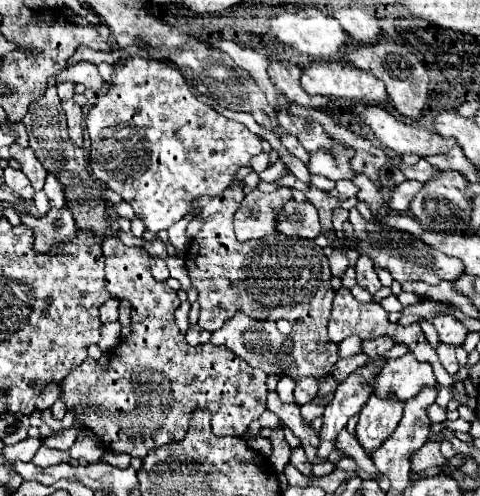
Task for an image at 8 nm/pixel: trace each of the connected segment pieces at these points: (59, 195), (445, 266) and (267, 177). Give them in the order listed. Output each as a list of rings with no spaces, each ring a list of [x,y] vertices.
[[[47,175],[43,191],[45,191],[47,199],[49,199],[49,209],[61,209],[65,205],[61,183],[57,183],[57,179],[53,179],[53,175]]]
[[[355,207],[349,211],[349,221],[353,225],[355,239],[361,239],[361,243],[355,245],[355,241],[347,241],[347,245],[353,245],[355,249],[359,249],[359,253],[369,255],[375,265],[389,269],[393,279],[399,283],[425,281],[425,283],[437,285],[443,279],[455,281],[463,273],[463,263],[457,261],[457,257],[447,257],[445,253],[435,251],[435,249],[423,245],[421,241],[415,241],[415,237],[409,237],[407,233],[391,231],[391,229],[387,229],[383,225],[375,225],[375,223],[365,223]]]
[[[279,159],[277,163],[273,163],[273,165],[269,165],[265,171],[261,171],[259,173],[259,179],[261,181],[275,181],[277,177],[281,177],[285,173],[285,163]]]

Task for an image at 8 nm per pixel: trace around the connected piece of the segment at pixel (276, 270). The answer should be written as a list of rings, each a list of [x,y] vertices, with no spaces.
[[[237,179],[217,197],[201,197],[191,205],[191,211],[199,209],[195,219],[201,221],[201,231],[185,251],[185,267],[199,293],[201,309],[197,325],[213,333],[235,313],[245,313],[261,321],[287,319],[293,327],[289,333],[289,359],[295,373],[287,371],[285,377],[293,381],[321,377],[329,373],[339,359],[339,345],[327,337],[327,321],[335,297],[329,259],[315,241],[285,237],[283,233],[239,243],[233,233],[233,215],[244,197],[243,183]]]

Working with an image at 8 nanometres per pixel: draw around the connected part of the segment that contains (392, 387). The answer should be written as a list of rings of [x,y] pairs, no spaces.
[[[407,353],[403,357],[387,361],[387,365],[371,381],[371,385],[373,391],[381,397],[395,393],[397,399],[407,401],[423,389],[435,387],[437,381],[433,375],[433,367],[429,363],[421,363],[413,353]]]

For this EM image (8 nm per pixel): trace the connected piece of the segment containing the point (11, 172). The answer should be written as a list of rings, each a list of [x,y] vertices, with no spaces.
[[[7,167],[7,169],[5,169],[5,185],[7,185],[9,191],[17,193],[17,197],[21,197],[23,201],[33,201],[35,191],[33,191],[27,175],[25,175],[21,169],[11,169],[11,167]]]

